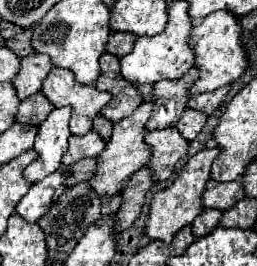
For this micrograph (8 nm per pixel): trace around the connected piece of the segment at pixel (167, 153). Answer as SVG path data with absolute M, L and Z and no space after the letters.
M167 127L161 131L159 129L149 131L145 135L145 141L153 147L153 157L149 161L149 167L153 169L155 181L165 181L165 173L169 179L173 175L175 165L189 151L189 141L175 127Z

